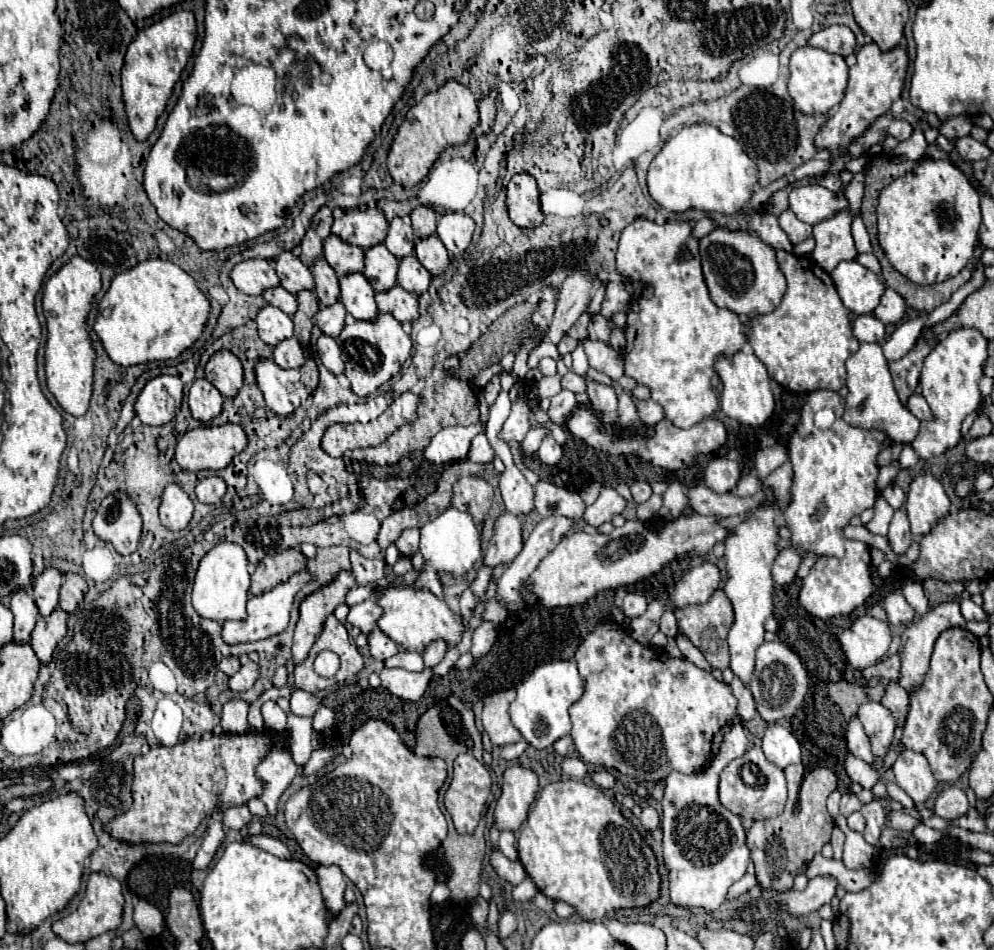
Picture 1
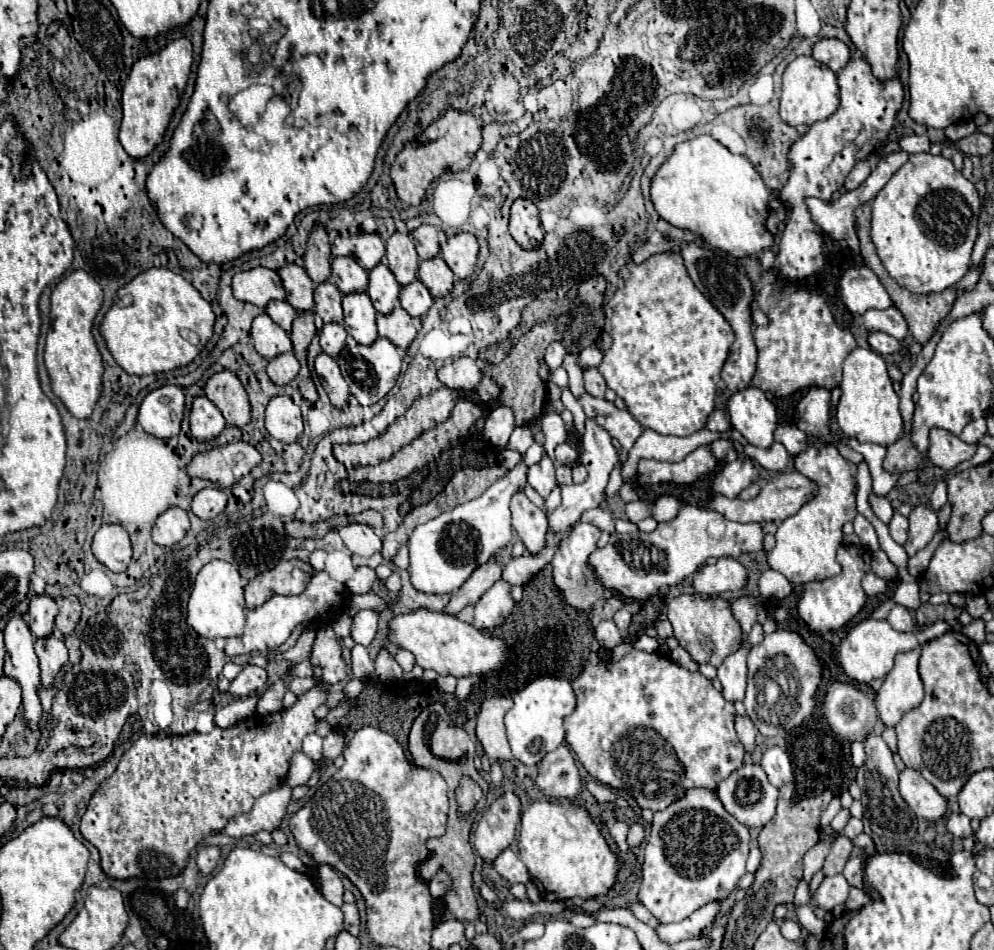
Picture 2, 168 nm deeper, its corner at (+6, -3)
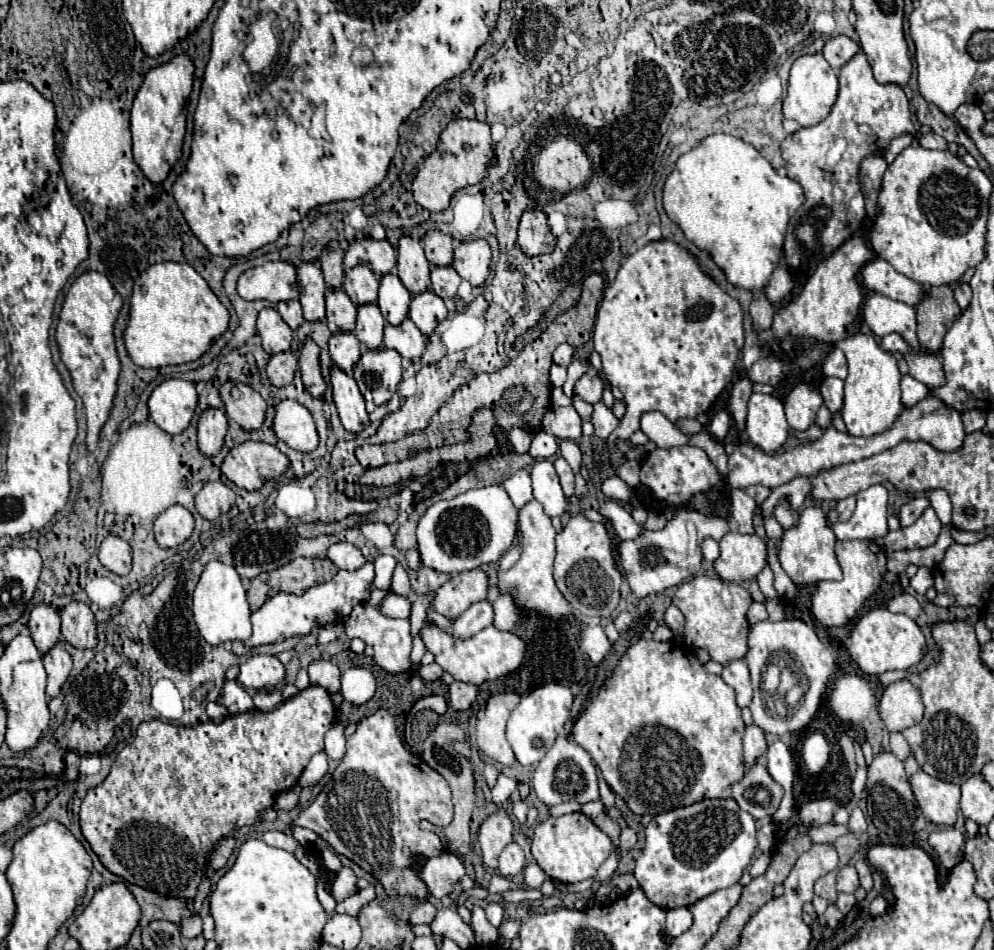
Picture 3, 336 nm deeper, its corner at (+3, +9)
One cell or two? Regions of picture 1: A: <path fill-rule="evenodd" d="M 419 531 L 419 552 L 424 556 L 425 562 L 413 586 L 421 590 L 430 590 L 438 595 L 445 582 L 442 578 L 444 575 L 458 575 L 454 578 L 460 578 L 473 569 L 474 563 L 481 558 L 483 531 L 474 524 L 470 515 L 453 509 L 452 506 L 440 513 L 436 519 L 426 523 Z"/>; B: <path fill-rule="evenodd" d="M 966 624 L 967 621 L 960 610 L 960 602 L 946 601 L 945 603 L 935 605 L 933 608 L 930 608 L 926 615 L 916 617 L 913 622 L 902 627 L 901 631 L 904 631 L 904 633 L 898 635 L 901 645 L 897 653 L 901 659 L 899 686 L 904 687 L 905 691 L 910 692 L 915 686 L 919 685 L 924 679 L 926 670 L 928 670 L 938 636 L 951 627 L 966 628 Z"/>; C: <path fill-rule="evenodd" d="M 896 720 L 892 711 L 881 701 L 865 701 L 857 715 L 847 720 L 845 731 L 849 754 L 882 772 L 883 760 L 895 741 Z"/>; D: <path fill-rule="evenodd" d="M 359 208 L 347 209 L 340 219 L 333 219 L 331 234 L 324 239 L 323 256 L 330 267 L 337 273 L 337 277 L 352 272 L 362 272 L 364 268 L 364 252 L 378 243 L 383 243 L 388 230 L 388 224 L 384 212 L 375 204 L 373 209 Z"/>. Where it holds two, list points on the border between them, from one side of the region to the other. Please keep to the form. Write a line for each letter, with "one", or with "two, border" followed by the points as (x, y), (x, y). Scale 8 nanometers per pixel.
A: one
B: one
C: two, border (857, 715), (875, 757), (873, 766)
D: two, border (331, 234), (336, 234), (340, 238), (363, 249)

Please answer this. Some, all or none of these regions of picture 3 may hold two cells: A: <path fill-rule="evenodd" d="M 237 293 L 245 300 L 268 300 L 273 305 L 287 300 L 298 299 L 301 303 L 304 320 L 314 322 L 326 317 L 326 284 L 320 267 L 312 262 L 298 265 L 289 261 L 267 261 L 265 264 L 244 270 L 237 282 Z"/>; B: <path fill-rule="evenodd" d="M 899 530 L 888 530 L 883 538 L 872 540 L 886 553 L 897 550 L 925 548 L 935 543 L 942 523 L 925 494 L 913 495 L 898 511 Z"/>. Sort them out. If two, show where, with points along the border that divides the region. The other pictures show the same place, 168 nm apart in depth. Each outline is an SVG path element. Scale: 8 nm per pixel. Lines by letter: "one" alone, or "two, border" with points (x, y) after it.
A: two, border (296, 265), (295, 277), (299, 294), (298, 298)
B: two, border (930, 505), (912, 523), (902, 527)

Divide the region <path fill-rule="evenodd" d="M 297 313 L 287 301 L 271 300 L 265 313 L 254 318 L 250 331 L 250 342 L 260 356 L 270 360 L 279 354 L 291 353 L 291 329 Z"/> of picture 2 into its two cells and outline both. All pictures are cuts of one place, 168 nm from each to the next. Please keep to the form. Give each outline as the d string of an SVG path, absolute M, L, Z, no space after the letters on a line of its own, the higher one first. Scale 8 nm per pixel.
M271 300L266 306L265 313L268 314L282 330L285 330L289 336L291 335L291 329L294 319L297 317L297 313L289 302Z
M266 313L260 314L252 321L250 342L253 343L256 352L267 360L293 351L289 334Z

